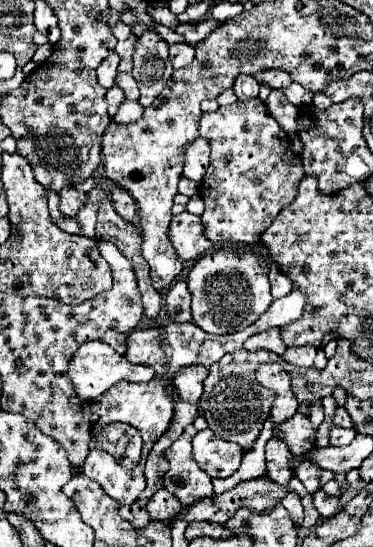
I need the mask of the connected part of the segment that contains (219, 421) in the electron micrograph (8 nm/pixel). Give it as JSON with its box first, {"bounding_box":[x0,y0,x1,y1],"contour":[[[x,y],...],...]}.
{"bounding_box":[199,350,283,450],"contour":[[[235,350],[227,356],[223,356],[217,364],[209,368],[209,376],[203,382],[203,396],[199,400],[201,412],[209,424],[209,428],[215,432],[215,436],[223,440],[231,440],[239,444],[243,450],[251,450],[265,418],[271,412],[271,404],[275,400],[275,392],[263,388],[255,380],[255,368],[263,362],[281,362],[283,358],[267,352],[267,350]]]}

